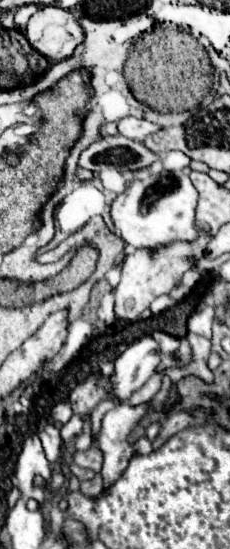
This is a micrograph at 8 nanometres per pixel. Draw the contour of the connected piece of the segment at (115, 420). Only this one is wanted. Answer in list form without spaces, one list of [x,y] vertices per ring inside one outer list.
[[[120,403],[116,409],[108,411],[102,417],[100,423],[100,433],[94,439],[94,445],[98,445],[104,451],[104,465],[102,465],[102,477],[104,477],[104,487],[114,483],[120,473],[126,469],[130,457],[134,451],[128,447],[126,437],[130,431],[146,417],[150,411],[150,403],[130,407],[126,403]]]

